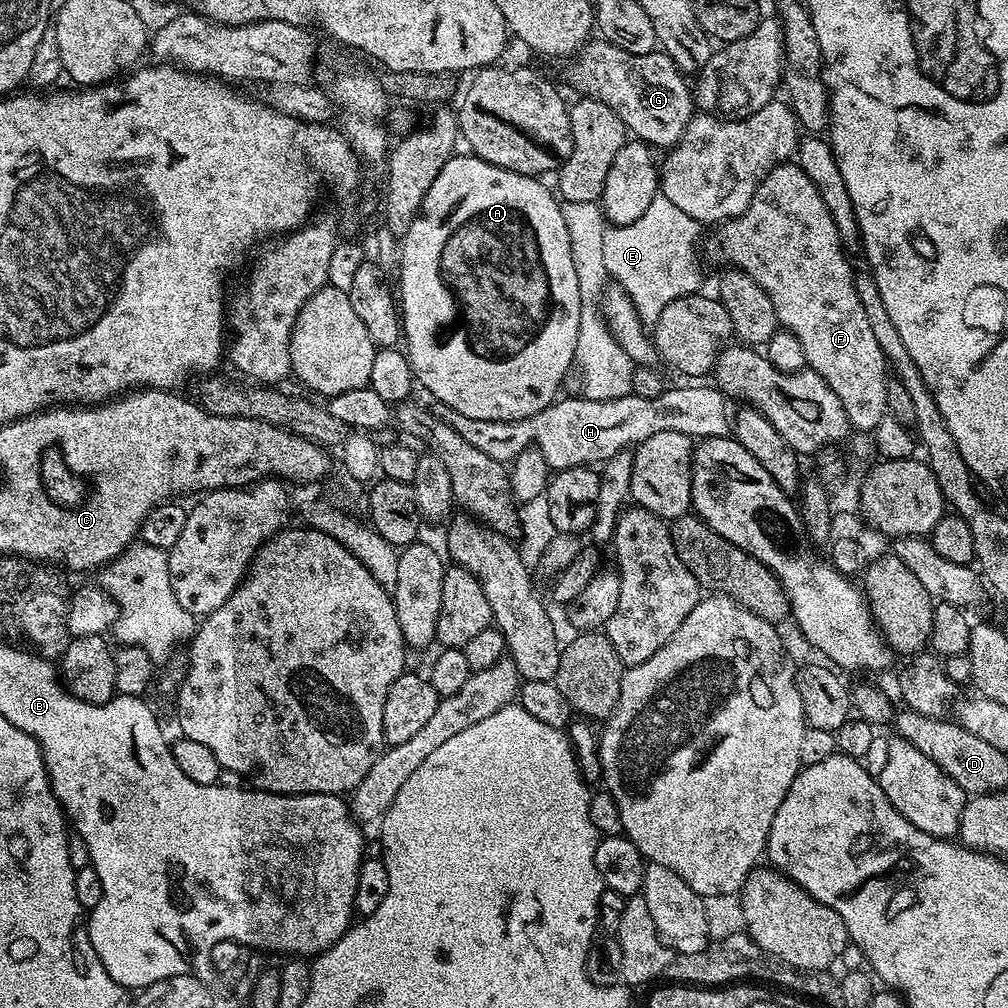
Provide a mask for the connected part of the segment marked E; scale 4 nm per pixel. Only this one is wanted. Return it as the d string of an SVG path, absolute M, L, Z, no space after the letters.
M658 192L649 209L635 223L605 227L602 254L609 277L631 298L641 321L653 325L665 306L701 289L702 274L696 268L694 246L700 225Z

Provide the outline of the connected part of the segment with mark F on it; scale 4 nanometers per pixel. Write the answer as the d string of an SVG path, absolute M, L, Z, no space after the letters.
M785 162L777 164L757 184L756 193L748 209L742 215L719 225L717 232L720 232L716 236L717 254L728 263L728 266L746 273L750 278L754 278L754 282L758 282L758 286L762 286L762 290L766 290L770 302L774 302L774 314L778 314L780 328L786 332L793 332L798 338L798 342L802 344L802 350L806 352L805 365L811 371L817 372L838 394L838 398L846 410L848 421L851 422L853 429L859 430L861 428L864 434L871 433L872 429L878 426L878 422L882 422L882 418L888 412L889 377L884 376L884 372L886 373L886 361L878 342L874 339L874 333L870 331L870 321L866 319L866 310L862 310L862 302L858 298L854 268L848 265L849 257L846 255L842 245L840 245L838 230L834 226L834 218L830 218L830 210L826 210L826 202L822 202L822 194L818 190L818 186L814 186L814 182L810 182L810 178L800 168L799 163Z

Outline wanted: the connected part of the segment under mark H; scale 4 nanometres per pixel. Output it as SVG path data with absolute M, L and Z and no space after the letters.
M700 382L689 383L689 388L665 387L658 398L623 396L613 400L583 400L581 396L569 395L568 400L557 398L547 404L538 414L521 420L483 420L466 418L441 400L432 400L430 412L435 419L450 426L459 435L502 465L511 465L516 456L534 447L545 456L549 469L582 468L596 466L629 446L641 444L659 432L674 430L689 438L727 436L732 431L734 419L729 397L719 388L703 388Z

